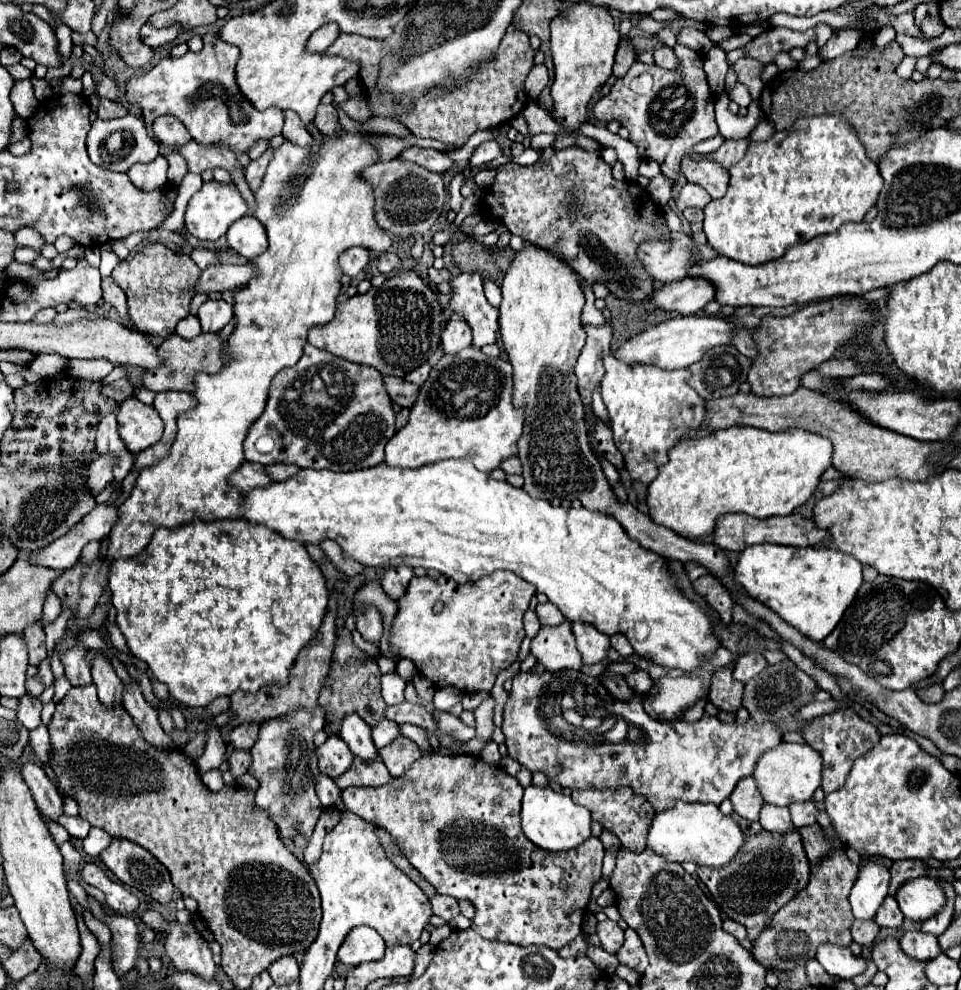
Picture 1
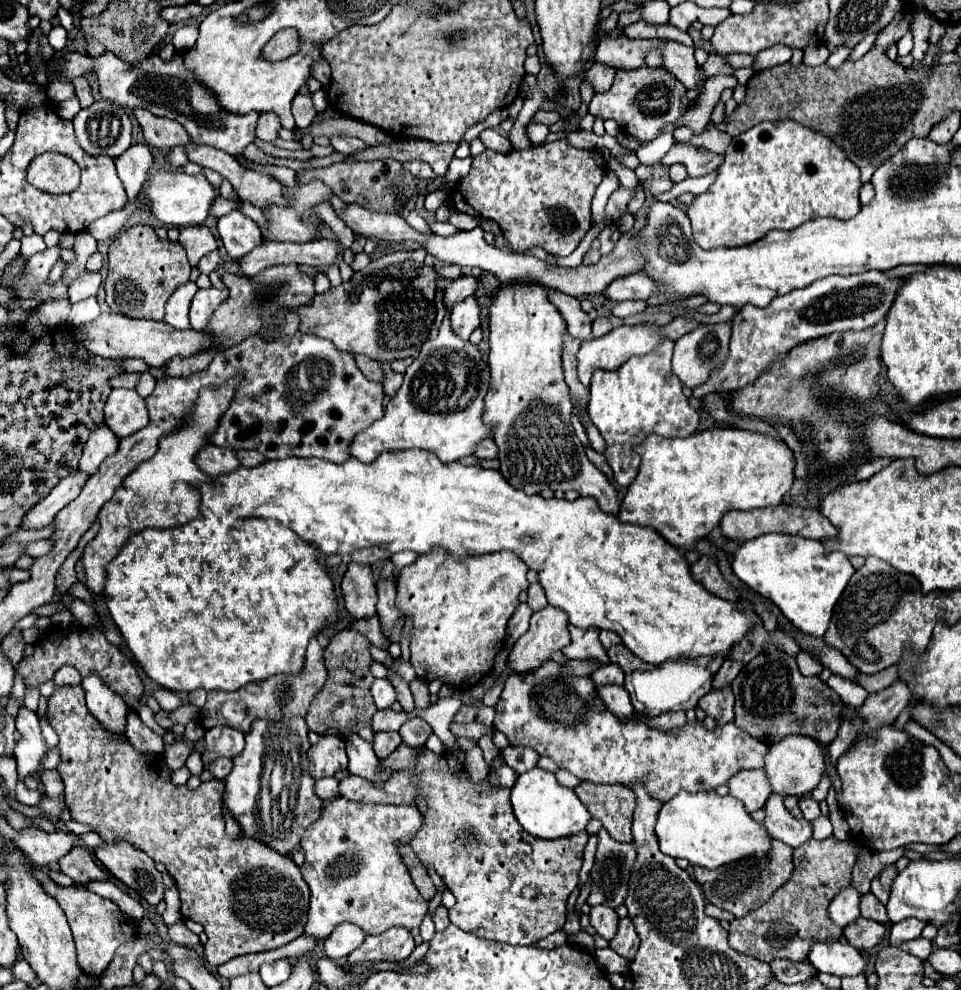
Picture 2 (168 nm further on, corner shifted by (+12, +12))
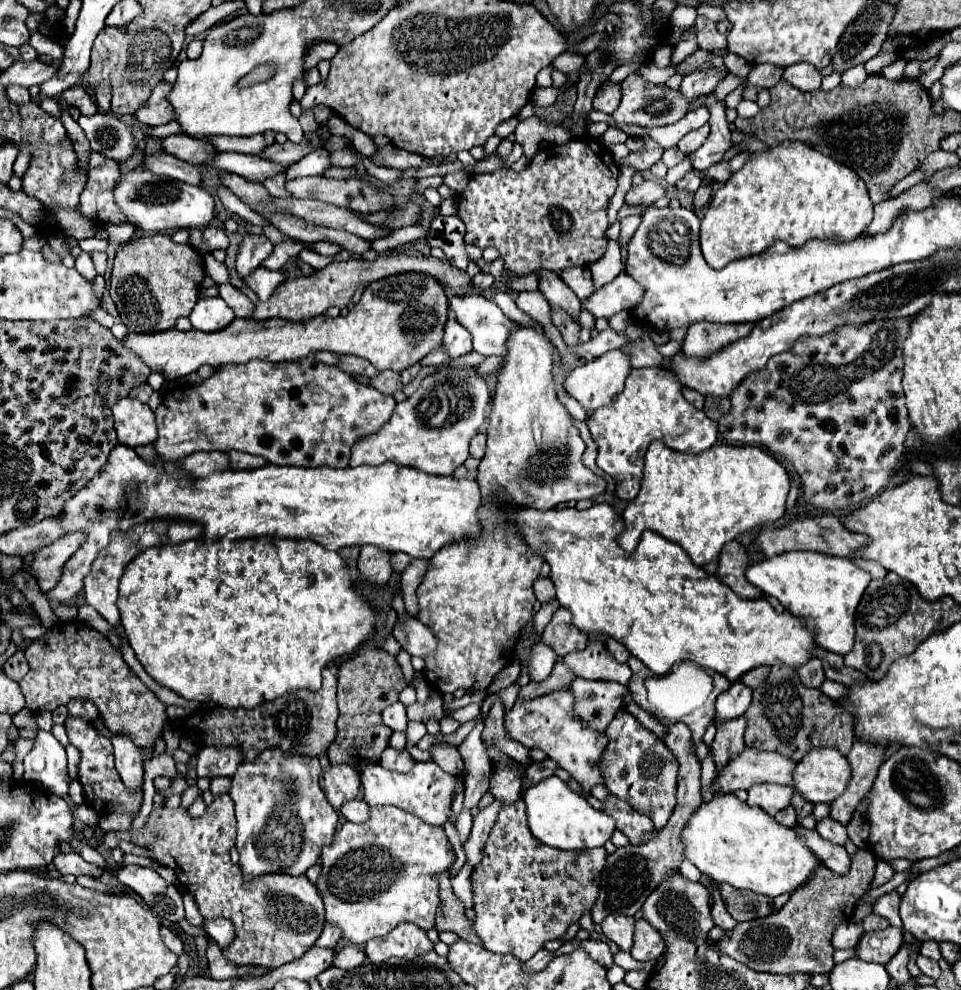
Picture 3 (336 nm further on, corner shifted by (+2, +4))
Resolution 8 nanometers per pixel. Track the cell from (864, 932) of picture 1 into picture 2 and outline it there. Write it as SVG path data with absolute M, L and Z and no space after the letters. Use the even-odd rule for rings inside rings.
M855 919L855 923L849 923L843 931L847 941L857 949L873 949L885 933L885 925L869 921L869 919Z

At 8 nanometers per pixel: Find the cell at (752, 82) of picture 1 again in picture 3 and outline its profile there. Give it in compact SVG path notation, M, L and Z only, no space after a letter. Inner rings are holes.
M717 69L691 73L691 75L687 75L687 77L681 81L679 91L681 91L681 95L685 95L685 99L693 101L693 99L697 99L697 97L701 97L701 95L711 93L723 77L725 77L725 75L723 75L721 71L717 71Z

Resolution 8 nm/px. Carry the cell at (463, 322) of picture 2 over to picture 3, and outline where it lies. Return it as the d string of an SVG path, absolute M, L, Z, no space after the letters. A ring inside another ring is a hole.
M449 319L445 325L445 337L443 337L443 351L449 357L461 357L473 351L471 347L471 335L461 327L455 319Z

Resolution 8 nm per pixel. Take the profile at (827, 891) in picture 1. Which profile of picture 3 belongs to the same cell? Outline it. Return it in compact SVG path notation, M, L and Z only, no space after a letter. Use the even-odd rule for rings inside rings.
M859 849L851 859L851 871L847 875L835 875L827 867L821 867L807 885L795 891L789 903L763 919L737 923L735 929L727 931L713 947L735 961L749 965L753 971L765 973L829 973L833 969L833 931L847 921L861 895L869 887L875 875L875 855L867 849Z

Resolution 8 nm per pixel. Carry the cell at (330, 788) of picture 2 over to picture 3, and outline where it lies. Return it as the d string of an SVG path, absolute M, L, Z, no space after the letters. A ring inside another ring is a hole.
M355 799L355 801L349 801L343 805L341 809L343 817L347 821L353 821L353 823L365 823L369 819L369 805L363 801L363 799Z

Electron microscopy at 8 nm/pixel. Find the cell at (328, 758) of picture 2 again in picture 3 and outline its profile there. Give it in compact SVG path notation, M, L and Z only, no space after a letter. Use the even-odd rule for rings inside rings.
M347 763L331 765L327 771L323 771L321 789L329 799L329 803L335 807L335 811L341 811L343 803L359 795L361 779L359 779L359 773Z

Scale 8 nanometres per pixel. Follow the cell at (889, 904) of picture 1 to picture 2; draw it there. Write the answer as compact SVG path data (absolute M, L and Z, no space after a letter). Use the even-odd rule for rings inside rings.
M867 893L861 897L861 917L873 919L877 923L887 923L887 907L875 899L875 895Z

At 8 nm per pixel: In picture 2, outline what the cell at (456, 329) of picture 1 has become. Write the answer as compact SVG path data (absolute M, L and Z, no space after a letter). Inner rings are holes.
M459 277L459 279L455 279L455 281L445 289L445 297L443 297L445 309L451 311L451 307L453 307L457 301L463 301L465 297L473 295L475 289L477 289L477 279L473 279L473 277Z

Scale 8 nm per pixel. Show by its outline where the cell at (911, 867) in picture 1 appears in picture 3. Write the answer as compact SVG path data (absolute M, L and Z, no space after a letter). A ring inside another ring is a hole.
M891 891L887 895L883 895L875 905L873 905L873 913L881 915L889 921L889 925L893 927L901 927L901 919L899 919L899 893Z

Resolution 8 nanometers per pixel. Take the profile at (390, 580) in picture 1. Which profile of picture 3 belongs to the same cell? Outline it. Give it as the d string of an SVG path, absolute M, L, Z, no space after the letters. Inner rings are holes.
M409 617L405 623L405 633L407 633L407 653L417 655L417 657L429 657L435 653L437 639L429 627L419 623L419 619Z

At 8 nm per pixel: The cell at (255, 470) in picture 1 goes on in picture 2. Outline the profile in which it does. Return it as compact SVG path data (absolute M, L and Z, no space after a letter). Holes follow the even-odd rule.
M207 445L205 449L199 451L197 465L209 477L219 477L219 475L231 473L241 463L239 463L239 459L237 459L237 455L235 455L233 449L221 449L221 447L215 447L215 445Z

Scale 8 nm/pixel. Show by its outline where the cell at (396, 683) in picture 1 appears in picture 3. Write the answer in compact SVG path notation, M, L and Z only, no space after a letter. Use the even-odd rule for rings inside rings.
M393 703L389 705L385 711L383 711L383 721L387 727L391 727L393 731L401 731L405 733L407 731L407 715L405 715L405 705L403 703Z

